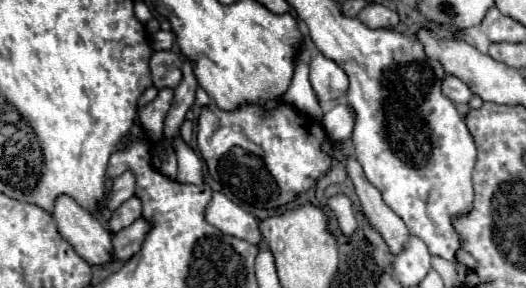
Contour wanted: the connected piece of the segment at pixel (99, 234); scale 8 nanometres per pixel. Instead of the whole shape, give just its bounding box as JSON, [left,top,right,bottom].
[51,195,113,265]

